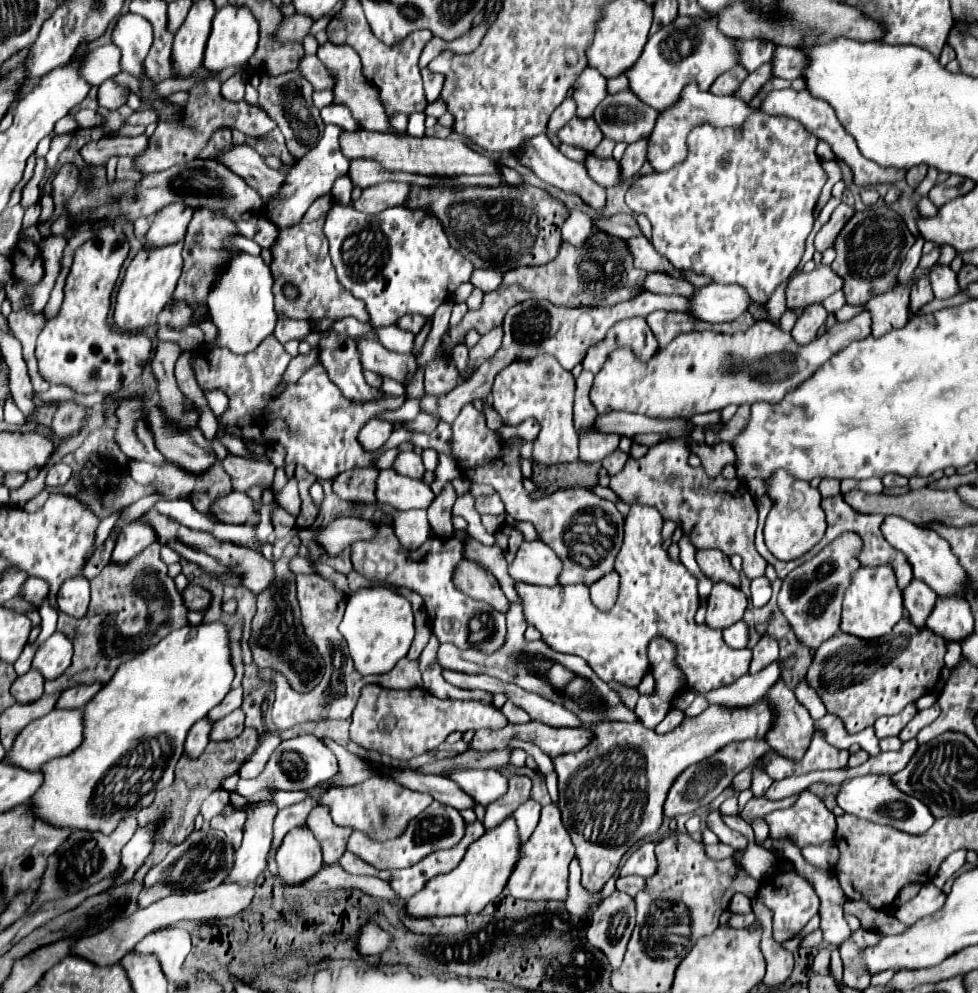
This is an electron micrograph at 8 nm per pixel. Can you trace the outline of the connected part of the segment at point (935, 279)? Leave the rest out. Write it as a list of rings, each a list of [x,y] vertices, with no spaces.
[[[936,263],[930,269],[930,281],[932,281],[932,289],[934,295],[938,299],[948,299],[952,295],[958,293],[958,283],[956,283],[956,273],[950,269],[950,265],[940,265]]]

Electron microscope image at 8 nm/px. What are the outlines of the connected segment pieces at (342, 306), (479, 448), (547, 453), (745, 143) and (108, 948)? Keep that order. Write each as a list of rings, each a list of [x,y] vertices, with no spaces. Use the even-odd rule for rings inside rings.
[[[308,217],[300,225],[294,225],[292,229],[282,229],[276,243],[272,245],[272,263],[270,269],[274,273],[274,303],[276,311],[290,317],[290,319],[306,319],[306,321],[318,321],[318,319],[342,319],[342,317],[356,317],[360,321],[368,321],[366,307],[362,301],[358,301],[350,291],[346,291],[334,273],[334,265],[328,255],[328,243],[320,227],[314,225],[318,221],[316,217]],[[318,235],[320,237],[320,249],[312,253],[308,249],[308,239]],[[292,281],[300,297],[296,301],[288,301],[282,295],[282,283]]]
[[[468,403],[460,411],[460,415],[452,423],[452,427],[454,427],[454,435],[452,435],[454,455],[460,459],[460,469],[464,467],[464,475],[472,483],[492,485],[500,493],[500,497],[506,505],[506,511],[516,521],[534,523],[534,527],[540,533],[540,539],[546,545],[550,545],[564,561],[564,569],[558,579],[560,585],[572,585],[572,583],[592,585],[600,577],[614,571],[614,561],[616,561],[616,555],[622,545],[622,527],[624,527],[624,517],[620,513],[608,513],[608,519],[610,519],[608,529],[612,529],[612,531],[602,531],[596,525],[600,519],[586,513],[587,507],[600,505],[592,504],[591,497],[593,495],[585,489],[558,489],[550,496],[532,501],[522,485],[518,449],[510,441],[500,439],[486,427],[484,415],[472,403]],[[584,495],[587,495],[586,502],[584,502]]]
[[[540,355],[513,361],[502,369],[492,387],[494,407],[504,425],[520,425],[524,419],[534,419],[540,425],[538,437],[532,441],[532,459],[542,465],[574,463],[578,461],[578,435],[572,427],[572,401],[576,379],[554,357]]]
[[[754,113],[754,115],[760,117],[760,121],[762,121],[760,131],[764,131],[764,133],[758,133],[758,129],[754,129],[754,127],[748,127],[748,131],[744,127],[742,129],[722,127],[720,129],[720,127],[712,127],[712,125],[702,125],[702,127],[692,129],[692,133],[688,135],[688,157],[686,157],[686,161],[672,167],[666,173],[658,173],[653,168],[645,172],[645,169],[651,166],[646,162],[638,172],[638,181],[626,193],[626,203],[634,213],[644,213],[650,219],[650,223],[652,223],[652,243],[674,267],[678,267],[680,271],[694,271],[698,275],[708,275],[708,277],[712,277],[714,283],[738,283],[738,285],[748,289],[752,301],[766,303],[770,293],[782,281],[786,281],[790,277],[790,273],[796,269],[796,265],[802,259],[806,237],[810,235],[812,225],[814,225],[814,205],[816,205],[818,195],[820,195],[820,191],[826,183],[826,173],[824,173],[824,169],[820,165],[820,159],[816,155],[818,139],[814,139],[814,135],[810,135],[802,127],[802,123],[798,123],[796,119],[788,119],[784,115],[778,115],[778,117],[776,115],[766,115],[766,113]]]
[[[250,883],[248,887],[240,887],[240,885],[220,885],[216,889],[208,889],[208,891],[202,891],[202,893],[186,893],[186,895],[170,895],[170,897],[164,897],[156,903],[152,903],[150,907],[146,909],[140,909],[136,911],[134,915],[126,917],[126,919],[120,919],[116,923],[112,923],[110,927],[106,927],[104,931],[96,933],[96,935],[88,935],[84,939],[80,939],[72,953],[104,967],[104,965],[112,965],[116,961],[120,961],[126,953],[130,953],[140,941],[144,935],[152,933],[152,931],[158,931],[162,927],[168,927],[168,925],[174,925],[176,921],[186,921],[186,919],[222,919],[222,917],[234,917],[238,915],[240,911],[244,911],[250,901],[254,897],[254,883]]]

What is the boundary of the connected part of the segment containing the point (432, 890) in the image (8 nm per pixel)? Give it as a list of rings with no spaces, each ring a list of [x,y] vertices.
[[[508,817],[498,827],[486,831],[480,839],[470,843],[462,863],[442,875],[436,875],[426,883],[422,891],[412,895],[406,903],[406,913],[412,919],[432,919],[434,915],[468,915],[468,913],[480,913],[490,901],[494,901],[502,889],[506,887],[506,881],[520,859],[518,855],[518,833],[516,823],[512,817]]]

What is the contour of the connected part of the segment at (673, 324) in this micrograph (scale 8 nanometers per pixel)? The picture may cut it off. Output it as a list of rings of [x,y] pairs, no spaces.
[[[656,311],[650,313],[646,317],[646,323],[650,325],[654,337],[658,339],[658,349],[666,347],[676,335],[686,333],[686,331],[702,331],[702,329],[720,329],[720,325],[712,325],[712,323],[702,323],[686,313],[664,313],[664,311]]]

